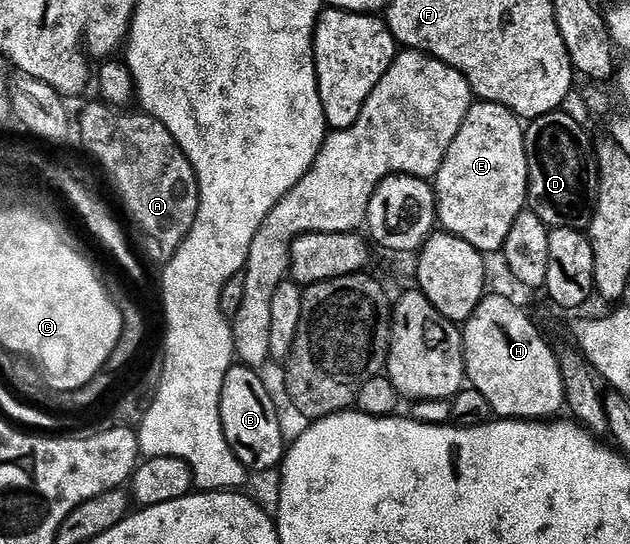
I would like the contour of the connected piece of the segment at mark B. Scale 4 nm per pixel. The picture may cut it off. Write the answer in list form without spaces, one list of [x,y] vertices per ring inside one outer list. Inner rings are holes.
[[[232,365],[229,373],[225,373],[225,383],[221,389],[219,402],[219,416],[225,441],[229,441],[229,449],[233,449],[235,459],[241,461],[241,465],[246,467],[248,472],[275,469],[282,464],[285,442],[277,409],[274,408],[273,399],[265,390],[256,368]]]

